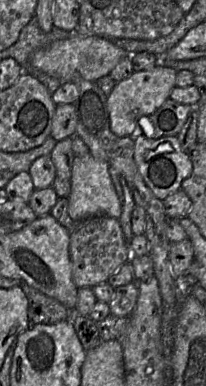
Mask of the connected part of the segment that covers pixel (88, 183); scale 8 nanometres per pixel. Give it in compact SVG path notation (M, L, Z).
M91 154L75 157L71 173L71 192L68 196L68 213L74 222L83 221L95 215L119 218L122 207L116 194L106 161L96 159Z

